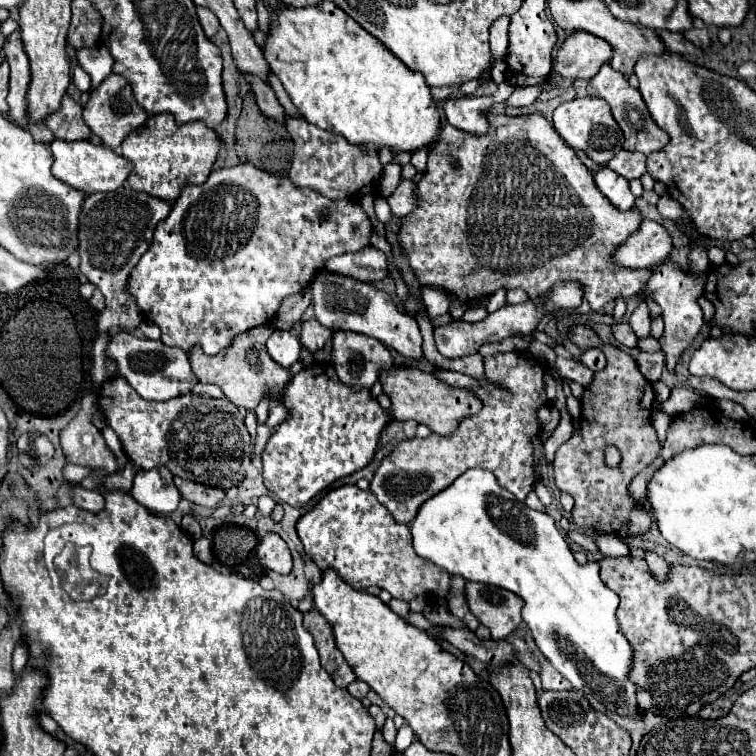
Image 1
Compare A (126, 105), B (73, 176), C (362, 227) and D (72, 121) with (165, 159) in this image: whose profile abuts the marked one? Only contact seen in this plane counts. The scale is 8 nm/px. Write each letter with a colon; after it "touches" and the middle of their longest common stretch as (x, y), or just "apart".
A: touches (133, 130)
B: touches (129, 161)
C: touches (192, 184)
D: apart

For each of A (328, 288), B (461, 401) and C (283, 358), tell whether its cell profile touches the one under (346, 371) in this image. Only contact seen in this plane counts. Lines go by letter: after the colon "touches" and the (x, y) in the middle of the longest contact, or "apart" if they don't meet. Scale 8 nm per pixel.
A: touches (365, 335)
B: touches (383, 371)
C: apart

